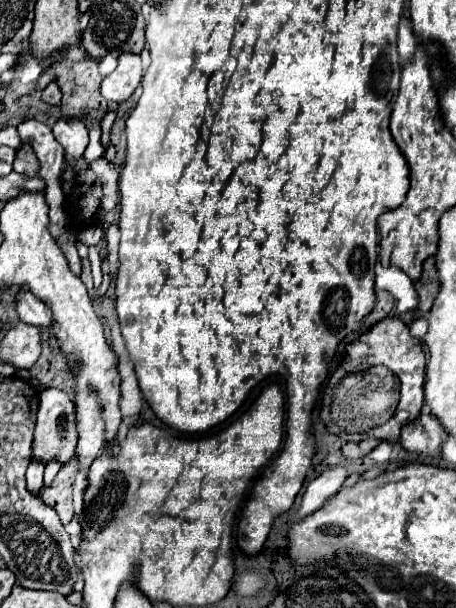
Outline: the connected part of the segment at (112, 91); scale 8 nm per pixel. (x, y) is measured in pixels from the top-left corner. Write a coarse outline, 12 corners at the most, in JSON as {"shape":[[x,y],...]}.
{"shape":[[122,53],[118,67],[102,81],[102,97],[130,99],[142,81],[142,61]]}

